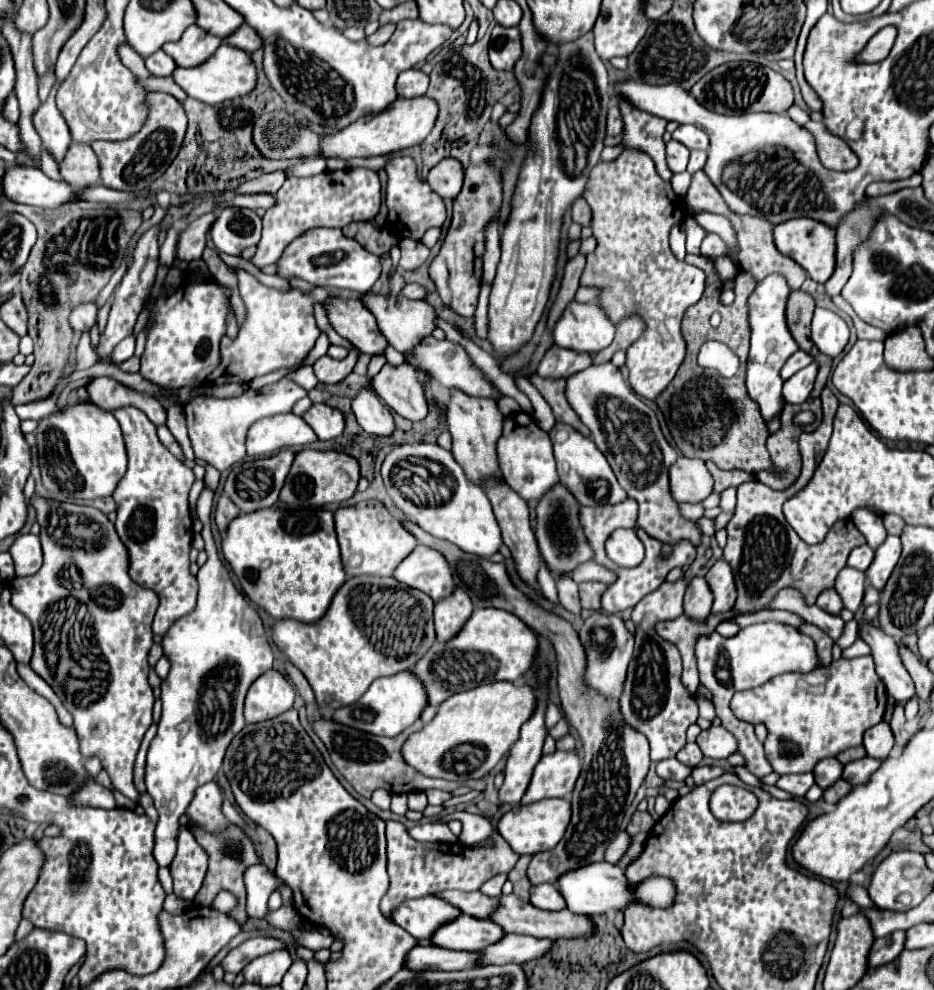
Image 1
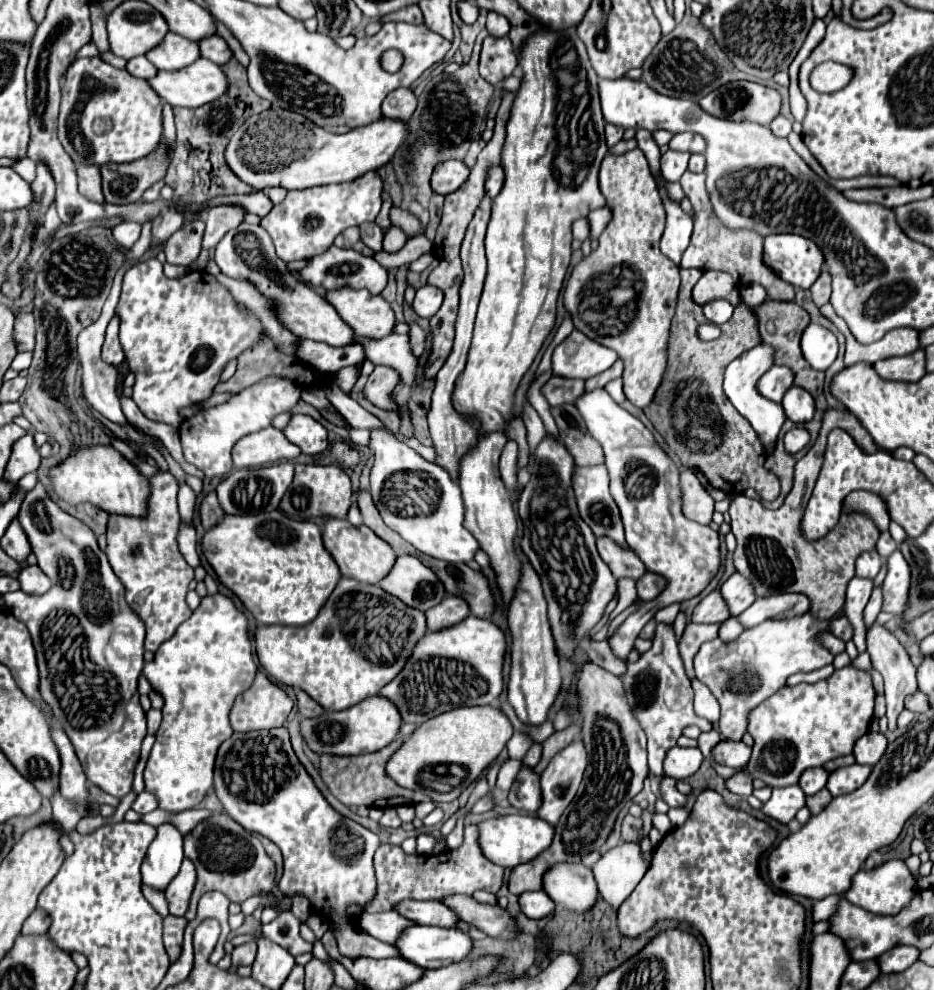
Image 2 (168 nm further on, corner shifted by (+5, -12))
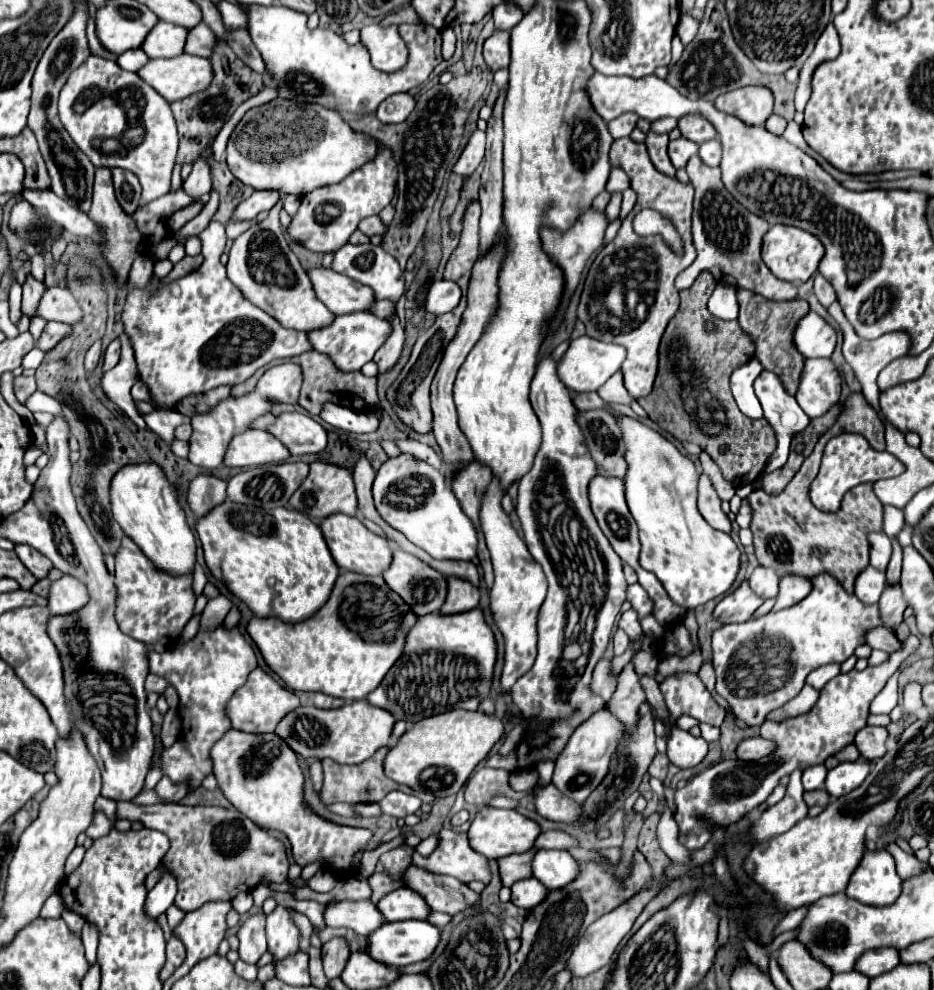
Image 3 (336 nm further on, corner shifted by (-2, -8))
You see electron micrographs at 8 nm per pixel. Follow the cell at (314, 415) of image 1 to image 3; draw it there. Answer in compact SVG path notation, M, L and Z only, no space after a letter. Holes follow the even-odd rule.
M298 412L276 416L274 424L270 424L266 432L278 438L292 456L318 454L326 448L326 430L314 418Z

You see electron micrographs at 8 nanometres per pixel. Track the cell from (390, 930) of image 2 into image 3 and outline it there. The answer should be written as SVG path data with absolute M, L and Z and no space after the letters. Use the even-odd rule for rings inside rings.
M342 900L342 902L330 902L324 910L324 922L332 928L350 928L356 934L368 936L376 926L384 922L380 918L380 912L370 900Z

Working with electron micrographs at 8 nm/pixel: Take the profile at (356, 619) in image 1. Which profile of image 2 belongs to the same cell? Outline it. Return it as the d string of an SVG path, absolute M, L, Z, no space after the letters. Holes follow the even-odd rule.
M341 578L319 616L299 628L289 626L259 626L255 632L257 656L265 672L281 682L305 690L323 710L347 710L361 700L381 692L405 666L415 644L427 634L425 614L407 606L399 598L387 594L379 586L369 586L353 578Z

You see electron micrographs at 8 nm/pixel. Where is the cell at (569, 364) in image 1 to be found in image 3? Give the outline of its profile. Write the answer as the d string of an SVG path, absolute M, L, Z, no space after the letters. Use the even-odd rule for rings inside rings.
M594 392L594 394L578 394L572 398L574 404L578 406L578 410L586 412L586 410L598 410L598 408L604 408L606 404L602 402L602 398Z

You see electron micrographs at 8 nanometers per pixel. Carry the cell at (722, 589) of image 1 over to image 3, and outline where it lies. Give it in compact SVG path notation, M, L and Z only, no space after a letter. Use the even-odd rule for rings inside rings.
M758 566L758 568L752 572L752 576L748 578L748 582L750 582L752 590L754 590L760 598L768 600L768 598L774 598L774 596L778 594L780 574L778 574L776 570L772 570L772 568Z

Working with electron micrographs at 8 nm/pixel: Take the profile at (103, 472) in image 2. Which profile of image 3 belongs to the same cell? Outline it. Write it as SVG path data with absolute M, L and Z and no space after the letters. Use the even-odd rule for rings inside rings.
M156 464L124 466L114 478L110 488L112 514L122 526L124 534L142 550L142 554L162 572L172 576L192 574L196 564L194 534L186 524L184 510L178 506L174 488Z

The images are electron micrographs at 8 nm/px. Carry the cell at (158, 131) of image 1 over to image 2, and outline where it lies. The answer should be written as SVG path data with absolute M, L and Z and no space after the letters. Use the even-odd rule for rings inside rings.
M165 138L157 144L157 148L123 166L103 166L101 176L103 176L103 194L105 202L109 204L129 204L129 202L139 202L143 192L153 186L155 182L163 180L169 168L171 160L171 148L167 146Z

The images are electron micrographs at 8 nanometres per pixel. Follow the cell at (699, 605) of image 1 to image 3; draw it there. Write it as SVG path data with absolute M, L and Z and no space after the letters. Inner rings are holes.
M742 582L742 586L738 590L734 590L722 602L716 604L714 618L720 620L722 624L744 622L744 620L750 620L752 618L752 614L758 610L758 606L762 602L764 600L760 600L760 596L756 596L752 592L750 584L748 582Z

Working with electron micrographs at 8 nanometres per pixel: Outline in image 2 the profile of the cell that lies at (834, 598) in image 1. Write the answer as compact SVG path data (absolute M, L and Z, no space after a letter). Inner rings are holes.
M845 616L831 618L829 630L831 630L831 634L835 634L841 640L851 640L851 636L853 636L853 628L851 628L851 624L849 624L849 620Z

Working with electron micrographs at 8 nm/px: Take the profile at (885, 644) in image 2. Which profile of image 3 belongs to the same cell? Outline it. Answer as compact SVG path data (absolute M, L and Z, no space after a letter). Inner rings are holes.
M886 584L882 596L880 596L880 612L884 618L884 626L890 630L896 630L902 622L902 614L906 610L906 600L902 596L900 584Z

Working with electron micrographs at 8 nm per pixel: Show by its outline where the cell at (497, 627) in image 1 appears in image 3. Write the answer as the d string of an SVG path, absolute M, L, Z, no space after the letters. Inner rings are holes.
M480 608L452 616L432 612L410 628L402 656L366 700L406 724L452 708L478 710L480 700L490 692L494 664L496 640Z

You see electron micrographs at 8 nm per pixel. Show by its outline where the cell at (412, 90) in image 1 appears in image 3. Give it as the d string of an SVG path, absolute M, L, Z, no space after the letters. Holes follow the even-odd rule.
M394 94L390 98L386 98L378 110L376 116L380 122L384 124L400 124L408 118L408 114L414 110L414 98L410 94Z

